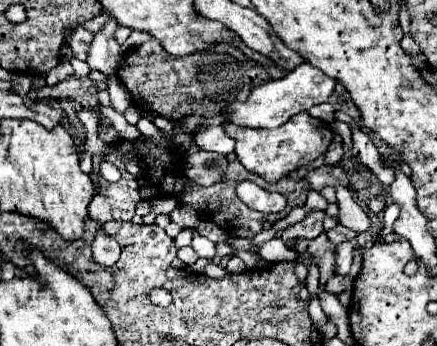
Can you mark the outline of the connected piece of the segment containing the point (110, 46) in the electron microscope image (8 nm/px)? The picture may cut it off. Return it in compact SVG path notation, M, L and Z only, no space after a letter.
M109 18L105 28L95 34L95 40L91 44L89 58L87 58L87 64L91 70L99 70L103 74L117 72L117 68L125 56L125 50L113 38L115 28L117 28L117 20Z

